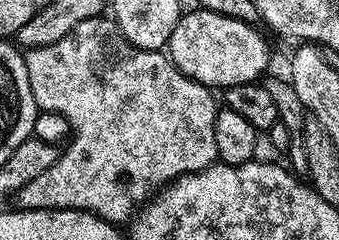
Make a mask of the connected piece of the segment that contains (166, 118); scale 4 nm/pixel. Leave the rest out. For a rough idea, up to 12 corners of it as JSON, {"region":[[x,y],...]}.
{"region":[[113,21],[25,51],[70,121],[23,210],[129,223],[217,157],[211,87]]}

